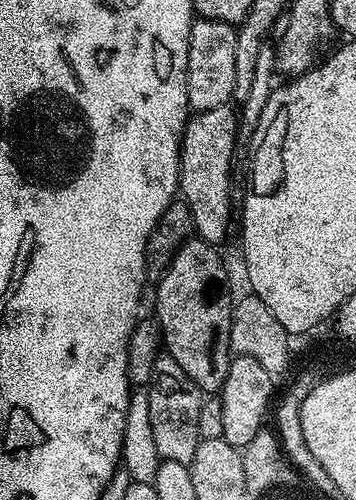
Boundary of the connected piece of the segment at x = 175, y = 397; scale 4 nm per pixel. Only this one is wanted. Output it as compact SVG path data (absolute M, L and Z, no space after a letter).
M161 353L154 361L152 380L146 385L149 397L150 428L154 435L157 453L163 461L178 461L185 465L192 462L194 449L200 444L198 433L198 409L202 392L178 366L178 361L167 353Z

